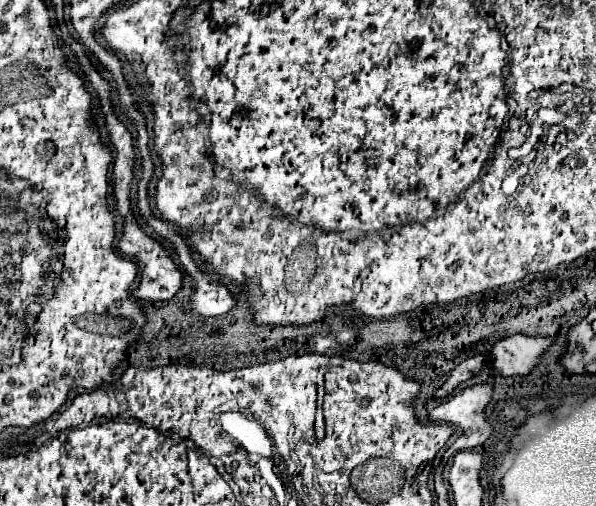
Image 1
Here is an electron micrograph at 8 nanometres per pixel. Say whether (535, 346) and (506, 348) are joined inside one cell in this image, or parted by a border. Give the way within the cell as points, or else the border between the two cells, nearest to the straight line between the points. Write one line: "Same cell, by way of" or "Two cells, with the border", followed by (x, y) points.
Same cell, by way of (520, 353)

